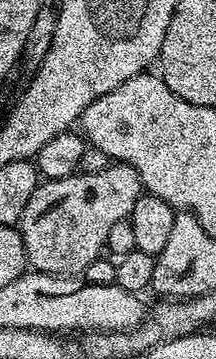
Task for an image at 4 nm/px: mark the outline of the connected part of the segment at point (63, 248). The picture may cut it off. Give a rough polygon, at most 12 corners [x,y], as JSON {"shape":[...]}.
{"shape":[[110,163],[41,180],[18,226],[38,273],[83,274],[141,195]]}

